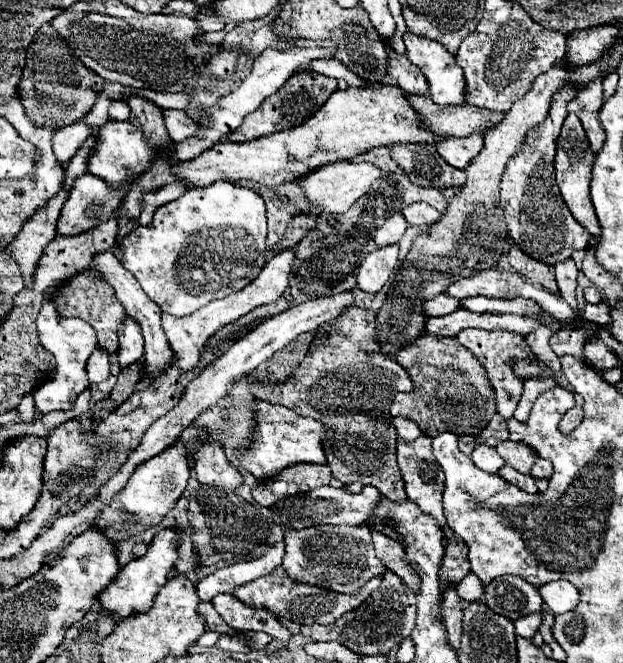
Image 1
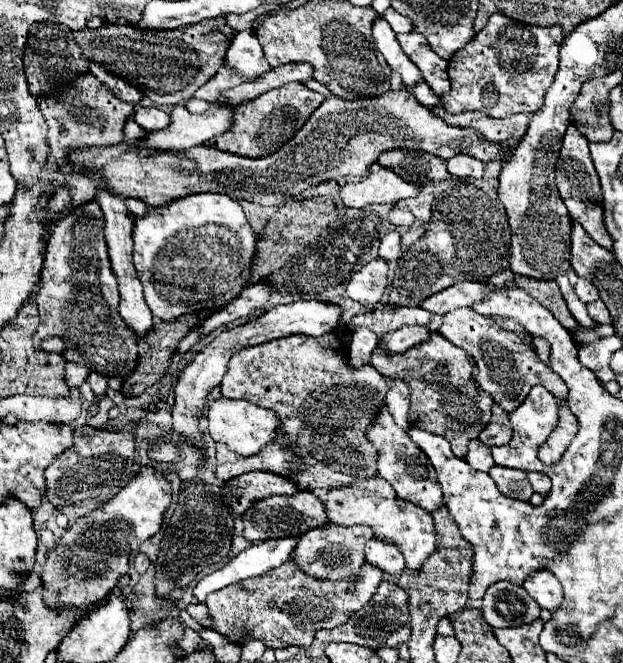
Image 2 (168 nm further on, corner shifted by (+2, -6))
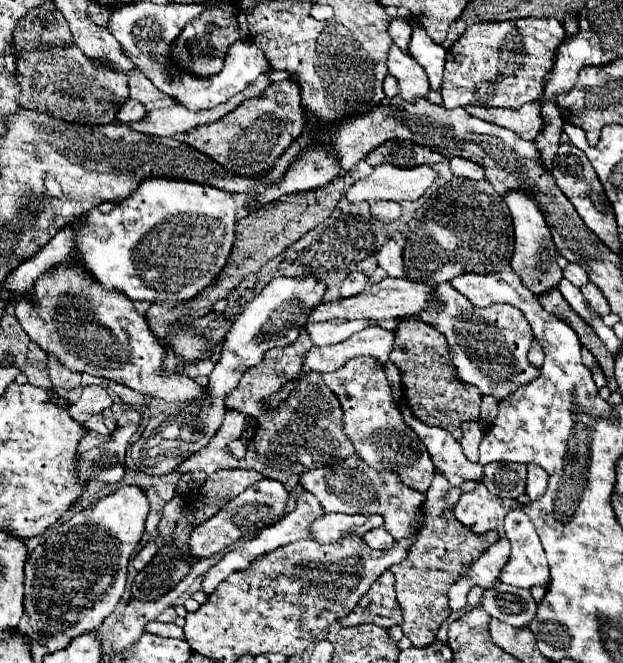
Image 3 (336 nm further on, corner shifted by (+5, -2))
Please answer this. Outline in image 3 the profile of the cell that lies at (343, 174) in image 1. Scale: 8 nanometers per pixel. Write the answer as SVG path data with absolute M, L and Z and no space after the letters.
M382 163L374 167L374 173L366 179L356 181L346 197L352 203L360 201L404 201L404 199L420 199L424 191L432 185L436 179L436 171L428 165L412 167L412 169L400 169L390 163Z

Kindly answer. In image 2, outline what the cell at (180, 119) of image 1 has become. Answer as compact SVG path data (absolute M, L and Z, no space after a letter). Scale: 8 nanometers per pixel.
M137 107L133 113L133 121L147 131L159 131L169 125L169 115L159 107Z

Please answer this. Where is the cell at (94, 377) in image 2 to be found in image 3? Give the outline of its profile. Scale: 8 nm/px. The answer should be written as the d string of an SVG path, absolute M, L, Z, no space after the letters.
M88 385L84 387L80 399L70 405L70 415L78 423L86 423L94 413L100 413L112 405L108 391L102 385Z

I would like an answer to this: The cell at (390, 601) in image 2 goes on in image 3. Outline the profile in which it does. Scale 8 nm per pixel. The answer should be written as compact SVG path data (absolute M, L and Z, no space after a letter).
M386 571L370 587L370 591L358 601L358 607L348 617L340 619L342 627L358 627L366 623L382 629L402 625L402 611L394 593L394 575L390 571Z

